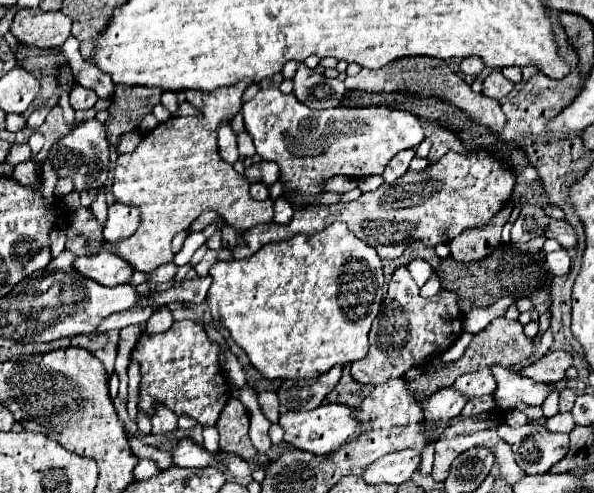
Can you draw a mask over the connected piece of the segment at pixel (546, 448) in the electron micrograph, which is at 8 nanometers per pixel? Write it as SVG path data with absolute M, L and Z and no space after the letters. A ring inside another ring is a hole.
M537 422L517 428L503 424L501 438L511 446L525 474L545 474L569 452L569 434L551 434Z

